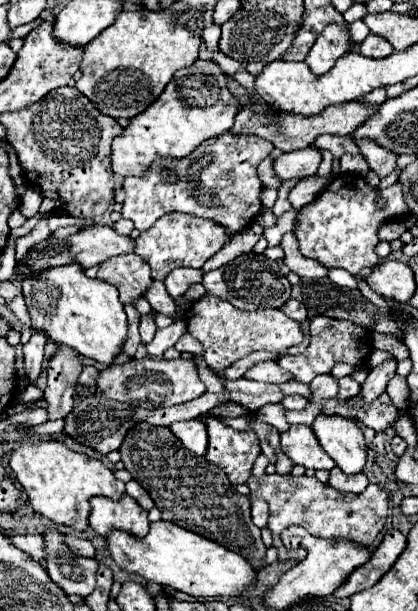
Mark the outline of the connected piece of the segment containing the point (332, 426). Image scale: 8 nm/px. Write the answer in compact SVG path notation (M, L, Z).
M320 414L312 422L312 430L320 446L346 474L362 472L366 464L366 442L356 420Z

